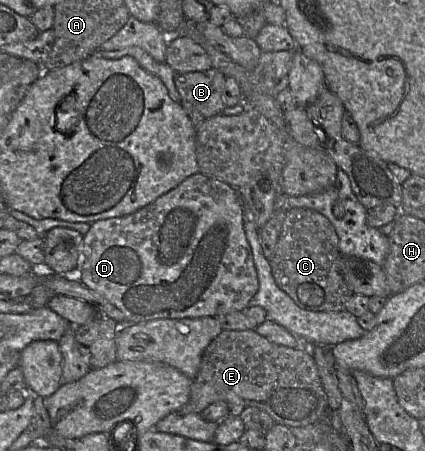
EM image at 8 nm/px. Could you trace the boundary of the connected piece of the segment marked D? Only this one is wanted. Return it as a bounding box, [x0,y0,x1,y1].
[67,172,259,324]

